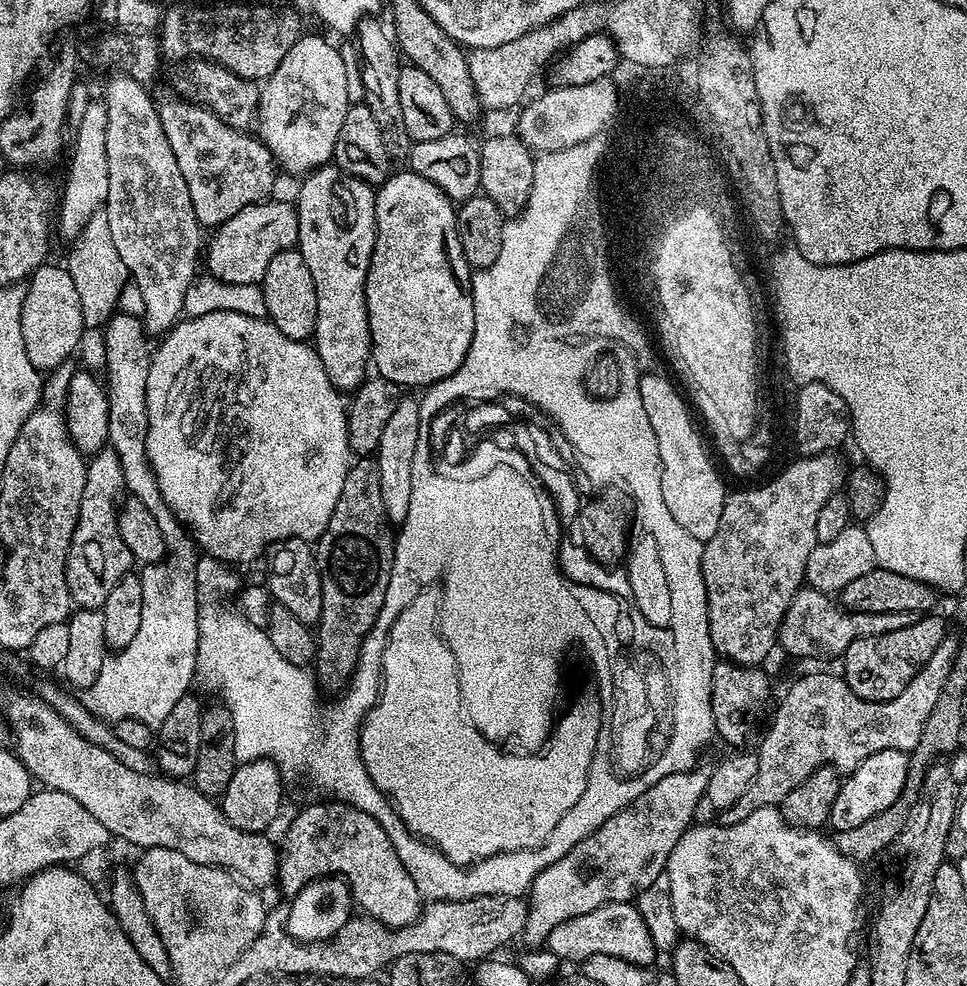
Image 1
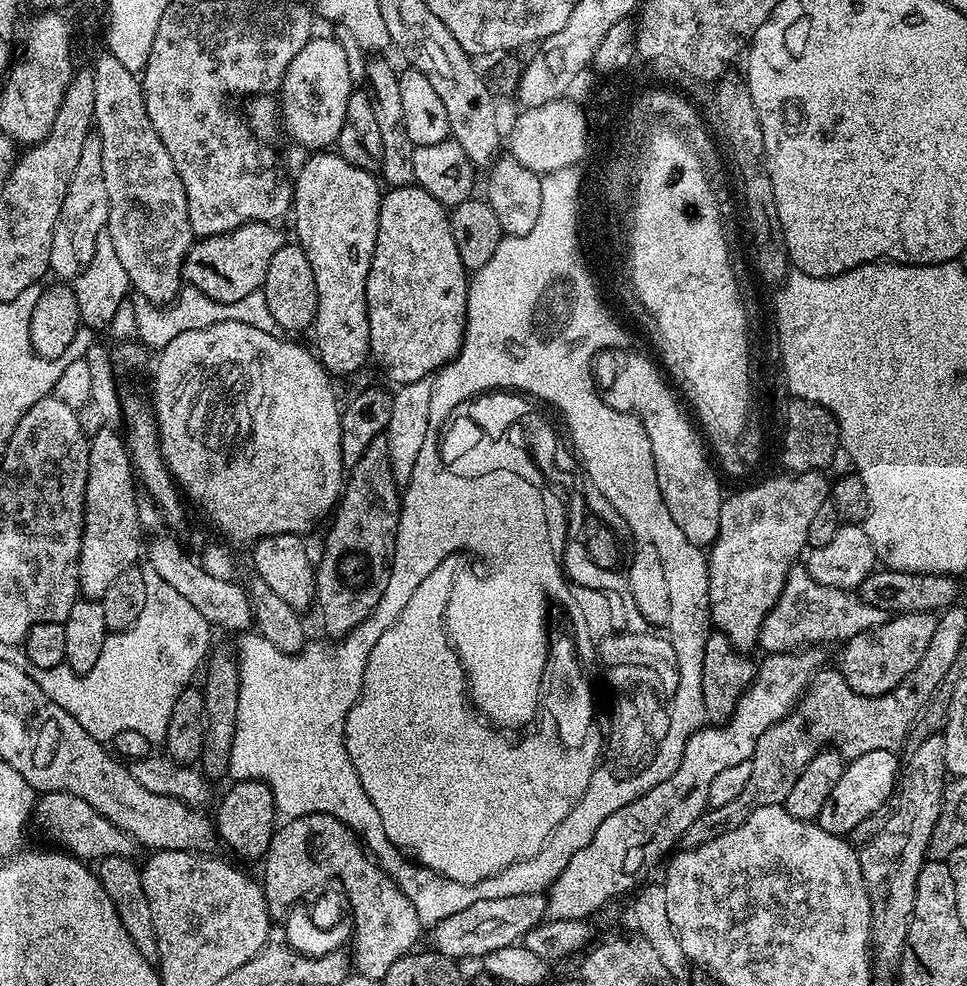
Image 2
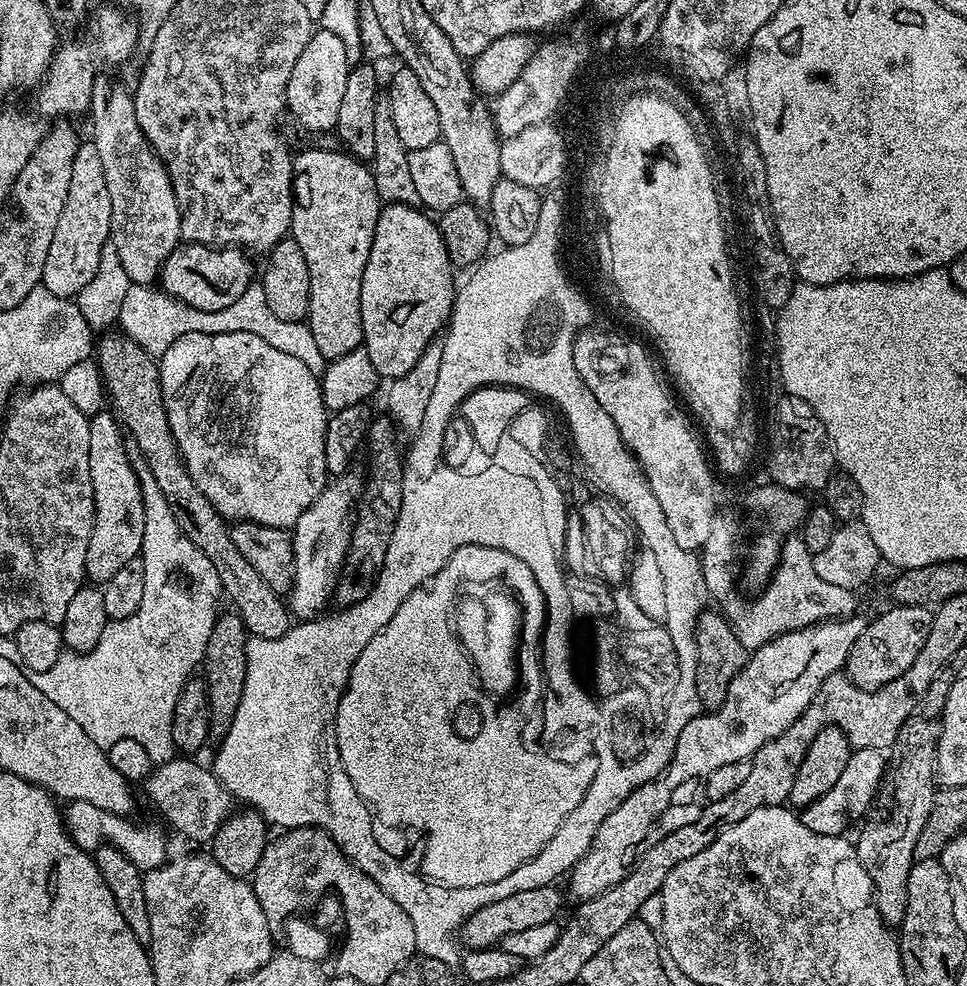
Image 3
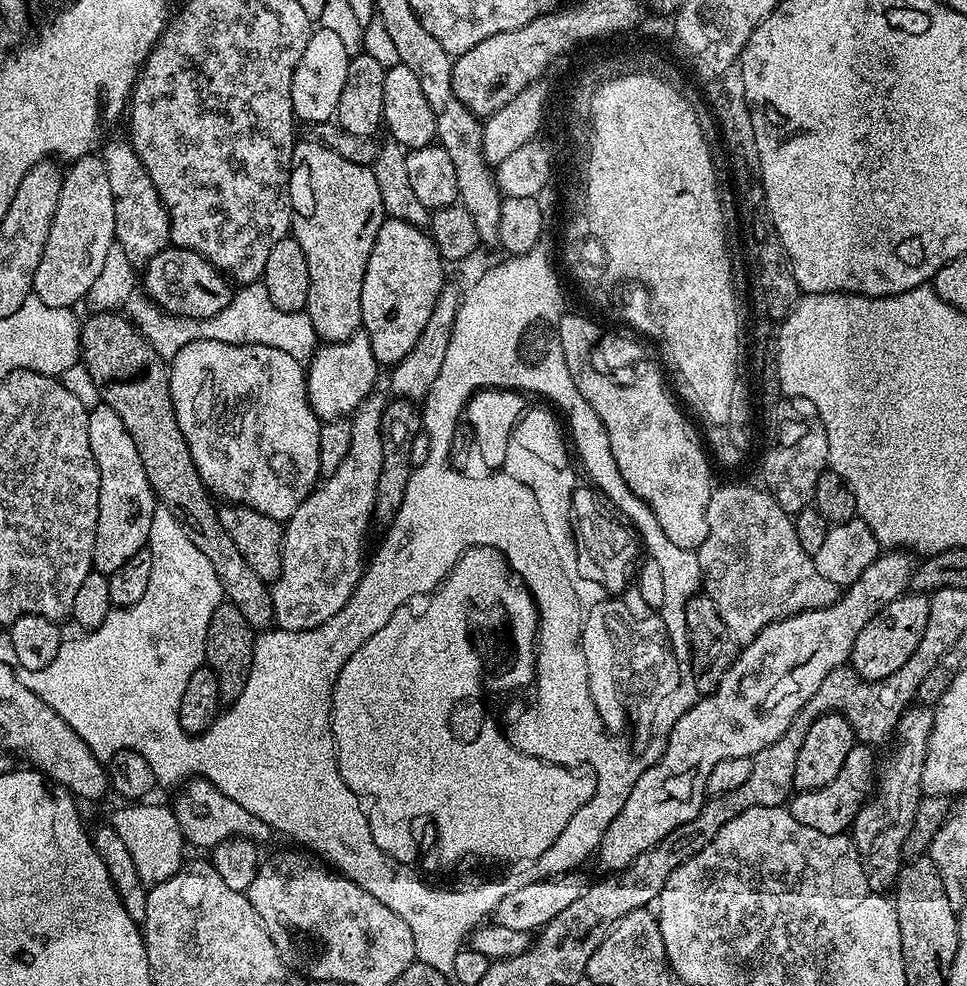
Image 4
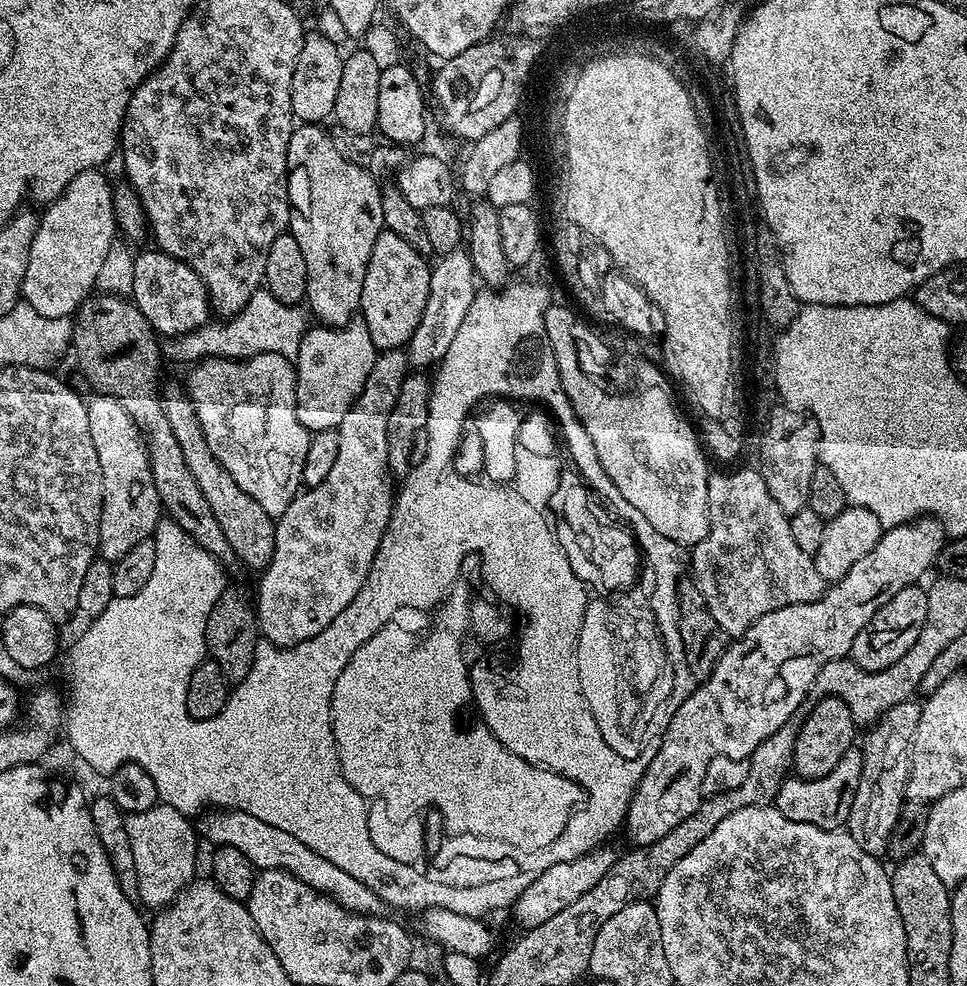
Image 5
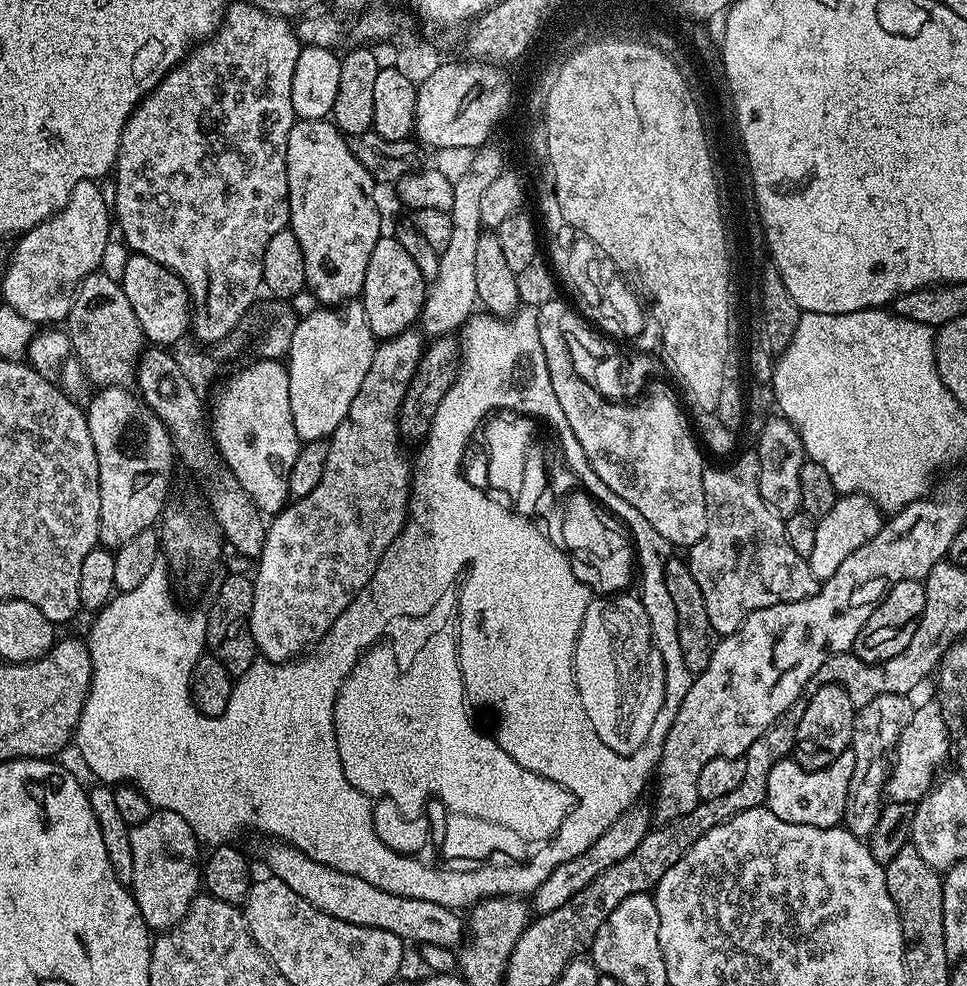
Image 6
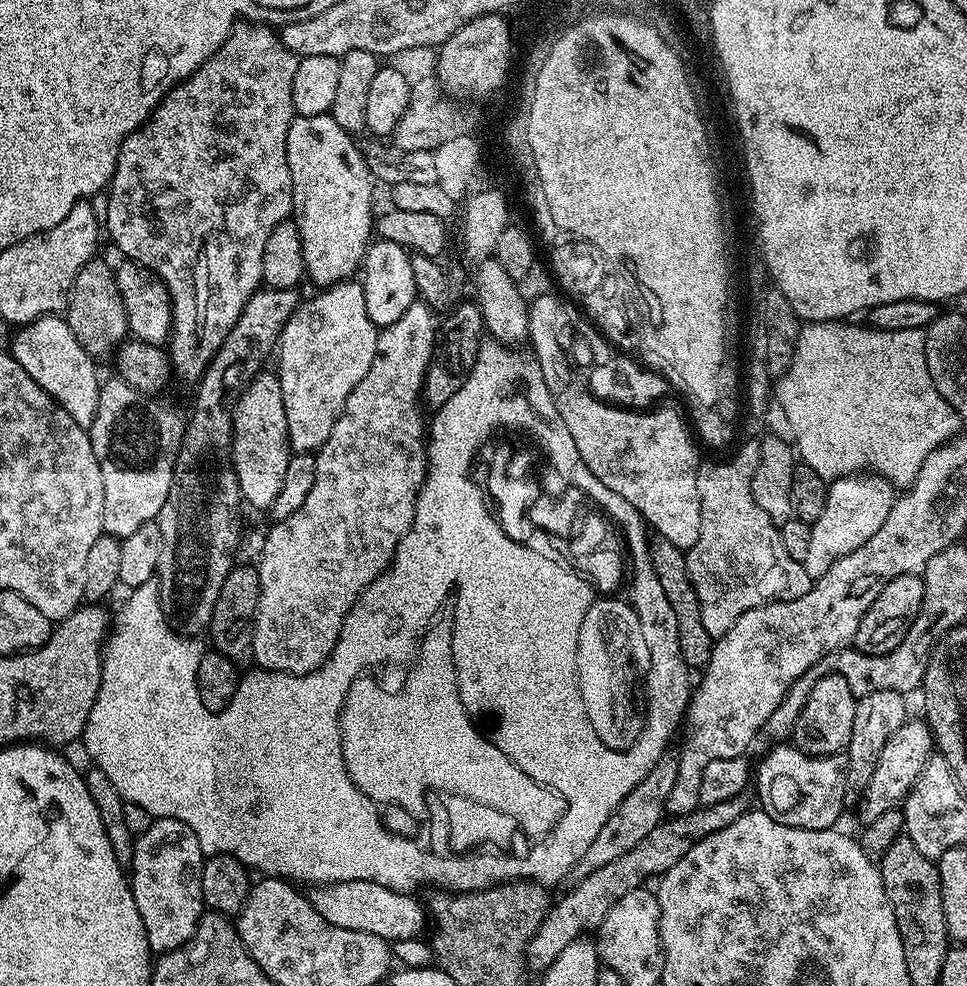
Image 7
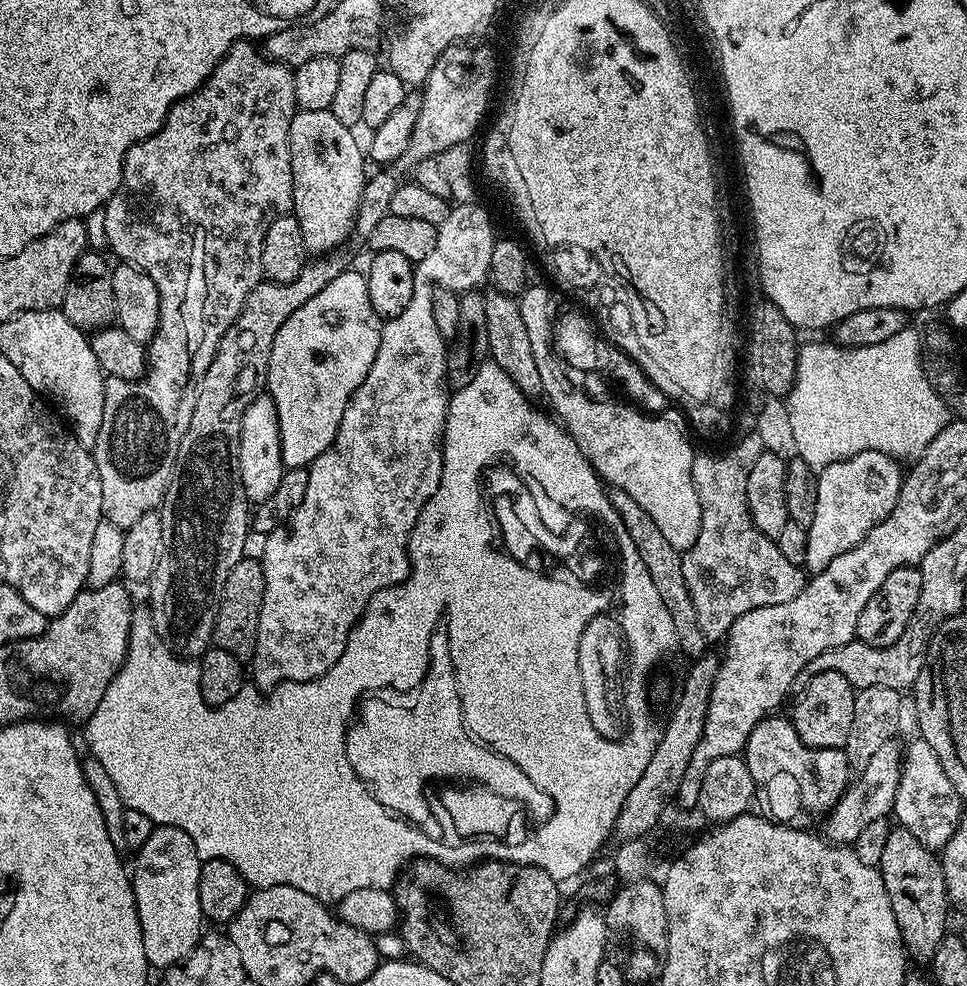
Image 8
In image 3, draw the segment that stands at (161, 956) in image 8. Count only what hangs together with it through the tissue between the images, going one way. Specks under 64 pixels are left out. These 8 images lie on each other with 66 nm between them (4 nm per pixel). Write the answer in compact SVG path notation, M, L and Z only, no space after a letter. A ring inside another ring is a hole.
M85 800L67 801L63 809L64 828L70 838L81 848L97 849L101 844L111 844L126 855L141 873L160 868L169 859L168 840L164 832L156 824L139 824L136 818L110 814L106 810L98 810L91 802Z

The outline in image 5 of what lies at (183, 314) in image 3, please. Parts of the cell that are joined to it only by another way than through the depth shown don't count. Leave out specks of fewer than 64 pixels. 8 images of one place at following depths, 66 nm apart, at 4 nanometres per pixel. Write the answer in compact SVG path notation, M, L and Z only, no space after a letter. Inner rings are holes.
M261 288L251 295L250 301L236 316L229 317L224 320L212 320L202 327L196 328L194 331L185 333L177 337L171 337L165 341L162 352L163 355L176 362L190 362L189 364L198 362L205 358L221 358L221 359L244 359L246 357L257 356L259 353L281 354L290 361L295 361L298 350L301 348L302 338L308 329L307 311L299 305L290 305L278 302L268 289Z

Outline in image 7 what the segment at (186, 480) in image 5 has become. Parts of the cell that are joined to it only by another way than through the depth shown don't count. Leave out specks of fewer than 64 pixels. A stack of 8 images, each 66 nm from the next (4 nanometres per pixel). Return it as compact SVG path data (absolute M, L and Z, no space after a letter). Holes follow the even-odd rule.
M93 258L78 270L68 296L66 319L74 338L93 358L115 353L129 335L126 310L122 306L122 294L118 294L115 271L101 258Z

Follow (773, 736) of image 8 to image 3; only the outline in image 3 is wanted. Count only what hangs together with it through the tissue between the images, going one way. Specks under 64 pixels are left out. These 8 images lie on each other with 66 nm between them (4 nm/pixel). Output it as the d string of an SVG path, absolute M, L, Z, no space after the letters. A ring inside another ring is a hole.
M857 748L852 753L850 762L846 762L846 770L838 778L838 783L828 793L822 794L818 802L810 802L799 813L800 821L814 834L826 834L827 836L845 835L855 820L863 821L876 791L880 788L880 779L884 776L885 753L878 748Z

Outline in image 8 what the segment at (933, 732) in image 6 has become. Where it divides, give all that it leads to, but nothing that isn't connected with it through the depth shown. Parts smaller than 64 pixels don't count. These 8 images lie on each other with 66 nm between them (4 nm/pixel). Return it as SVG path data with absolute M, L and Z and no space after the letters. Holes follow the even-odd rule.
M896 738L886 742L886 746L882 746L872 755L870 762L866 762L866 766L849 783L847 790L844 791L844 797L832 807L823 821L823 835L831 843L855 845L858 834L862 834L862 830L866 830L870 822L885 819L895 809L903 762L902 744L899 744L899 739Z

